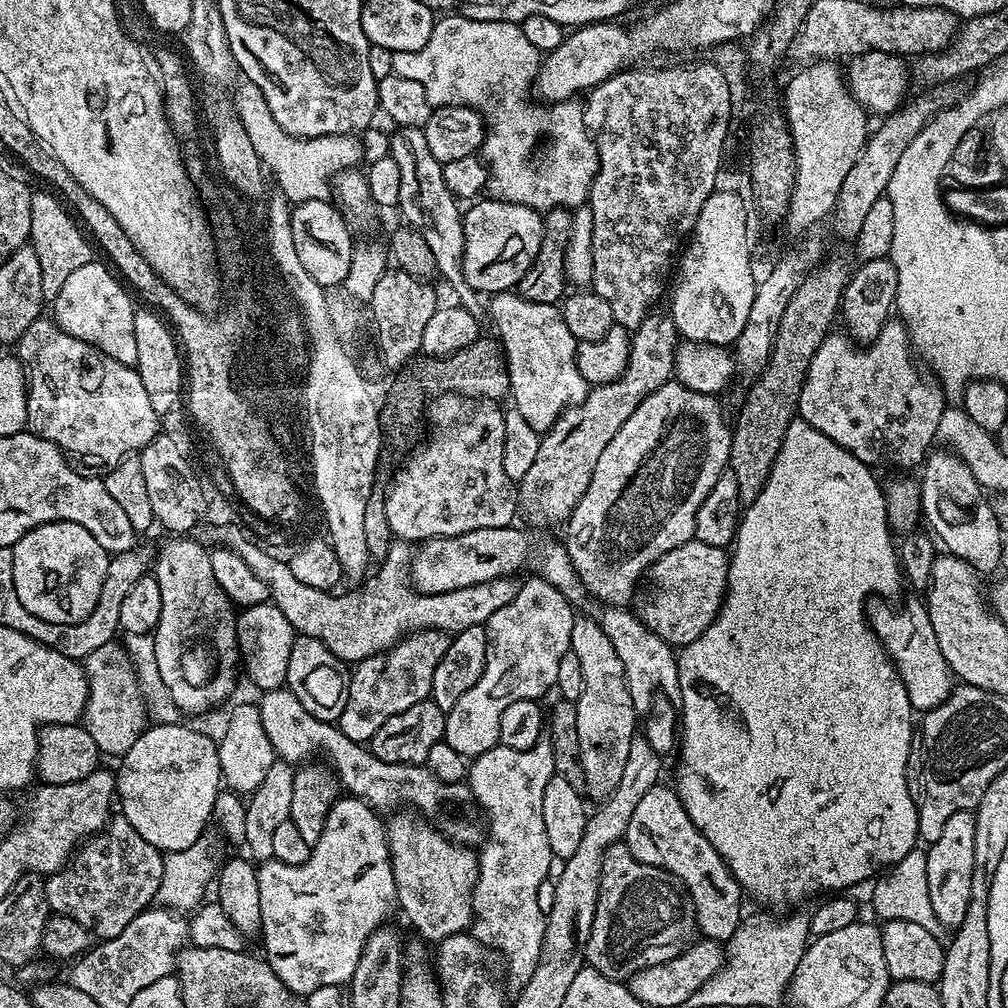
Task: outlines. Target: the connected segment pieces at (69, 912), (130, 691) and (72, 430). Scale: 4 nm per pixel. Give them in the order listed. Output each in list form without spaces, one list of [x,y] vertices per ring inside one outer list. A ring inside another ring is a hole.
[[[109,819],[104,831],[88,837],[76,849],[70,863],[44,882],[46,902],[55,915],[74,918],[78,926],[100,940],[109,940],[156,900],[162,882],[164,856],[146,842],[130,822]]]
[[[112,641],[98,646],[82,663],[88,678],[88,698],[82,726],[103,755],[121,758],[132,748],[150,720],[148,704],[140,689],[127,647],[119,641]]]
[[[41,318],[33,322],[30,330],[26,330],[26,334],[22,334],[22,338],[15,345],[14,352],[20,363],[24,365],[24,372],[28,376],[28,428],[35,432],[37,436],[51,440],[52,443],[60,447],[61,452],[67,456],[69,464],[77,472],[103,474],[109,468],[118,466],[118,462],[122,462],[125,456],[139,453],[140,449],[145,448],[161,431],[161,413],[156,412],[154,406],[150,406],[150,397],[146,394],[146,386],[142,386],[142,378],[136,373],[135,367],[122,362],[114,362],[114,358],[102,354],[102,350],[98,350],[94,346],[90,346],[70,334],[66,334],[57,326],[55,319],[48,318],[47,320],[47,318]]]

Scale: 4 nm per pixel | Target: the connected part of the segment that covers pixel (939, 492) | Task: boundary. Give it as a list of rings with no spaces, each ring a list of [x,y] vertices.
[[[951,450],[929,451],[919,469],[920,515],[929,524],[931,535],[944,543],[943,551],[962,558],[977,573],[997,571],[1000,568],[1005,533],[1000,530],[996,509],[984,501],[985,489],[975,480],[962,458]]]

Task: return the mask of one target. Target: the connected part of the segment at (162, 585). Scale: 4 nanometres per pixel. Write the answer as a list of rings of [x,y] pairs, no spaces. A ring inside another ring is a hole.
[[[172,538],[169,540],[172,540],[169,542],[169,544],[164,544],[160,548],[158,548],[158,553],[155,555],[154,558],[154,575],[156,578],[156,581],[158,582],[158,590],[162,594],[162,618],[158,618],[158,626],[156,627],[156,631],[154,635],[152,636],[152,641],[154,642],[154,658],[158,662],[158,674],[160,675],[160,680],[164,685],[166,686],[166,690],[168,691],[168,696],[172,700],[173,706],[177,710],[179,710],[181,713],[184,712],[208,712],[211,710],[211,708],[216,708],[219,706],[220,703],[223,702],[224,699],[227,698],[228,695],[231,694],[232,691],[236,688],[236,668],[238,672],[238,665],[241,663],[240,658],[240,647],[238,646],[238,638],[236,637],[236,617],[238,615],[237,609],[234,607],[232,599],[228,597],[228,595],[222,590],[222,586],[218,586],[218,578],[214,578],[214,566],[212,565],[212,553],[209,551],[209,549],[206,547],[203,548],[202,545],[198,544],[194,540],[188,540],[192,538]]]

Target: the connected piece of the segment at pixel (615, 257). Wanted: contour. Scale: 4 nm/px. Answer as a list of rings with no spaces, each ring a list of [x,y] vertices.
[[[715,62],[680,64],[677,68],[640,68],[637,72],[632,71],[634,70],[615,72],[609,80],[602,82],[597,88],[591,89],[587,93],[588,100],[583,101],[584,124],[588,127],[588,133],[591,134],[592,141],[596,143],[598,150],[598,174],[592,183],[587,203],[587,207],[592,208],[592,284],[590,284],[590,288],[602,298],[606,298],[610,310],[614,310],[616,323],[629,330],[637,328],[653,311],[652,303],[663,292],[665,295],[666,285],[669,283],[670,273],[674,268],[674,261],[677,259],[686,237],[696,224],[698,214],[702,210],[702,202],[706,202],[706,198],[710,198],[710,194],[717,191],[716,179],[720,176],[720,163],[724,160],[724,143],[728,140],[728,127],[732,124],[732,100],[734,100],[734,94],[726,82],[723,70]]]

